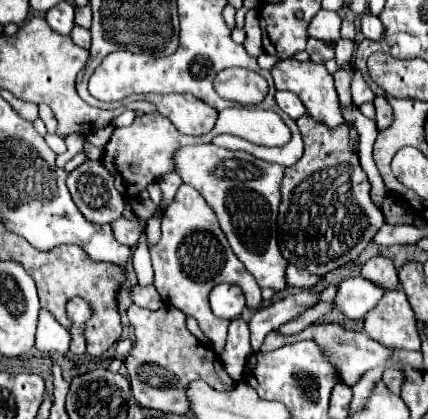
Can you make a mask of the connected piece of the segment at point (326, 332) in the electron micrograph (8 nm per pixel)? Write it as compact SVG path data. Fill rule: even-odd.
M311 324L311 326L307 326L303 332L293 334L293 336L277 336L275 332L271 332L271 334L265 338L265 342L263 342L260 351L273 351L281 348L281 346L285 346L285 344L293 344L293 342L297 342L297 340L313 340L313 342L317 342L319 348L323 350L323 354L329 358L329 362L331 362L331 366L335 368L335 372L337 372L337 376L341 378L341 382L347 384L347 386L351 386L351 388L359 382L359 378L361 378L367 370L387 366L387 362L391 360L391 354L393 354L393 350L381 346L379 342L375 342L375 340L371 340L371 338L367 338L363 332L347 330L347 328L339 326L339 324Z

